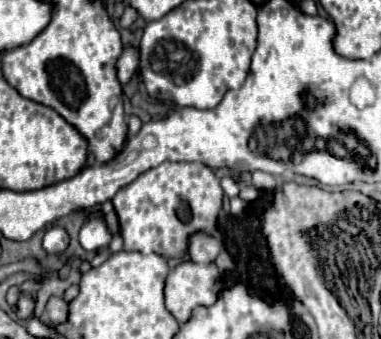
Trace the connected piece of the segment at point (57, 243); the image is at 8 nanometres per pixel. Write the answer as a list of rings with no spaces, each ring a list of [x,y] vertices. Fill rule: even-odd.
[[[51,227],[45,237],[43,237],[43,247],[49,255],[59,255],[67,249],[69,245],[69,235],[63,227]]]

